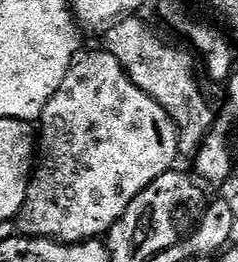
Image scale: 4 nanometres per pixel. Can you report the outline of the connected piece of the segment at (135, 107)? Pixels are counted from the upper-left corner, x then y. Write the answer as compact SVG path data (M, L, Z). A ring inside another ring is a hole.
M103 50L86 52L73 63L62 86L58 86L54 98L46 102L40 115L38 155L26 190L26 202L18 217L23 235L59 240L62 244L82 244L103 237L114 222L122 218L126 206L130 206L158 174L173 171L175 164L172 163L180 156L178 134L170 114L166 114L150 94L134 86L114 54Z

